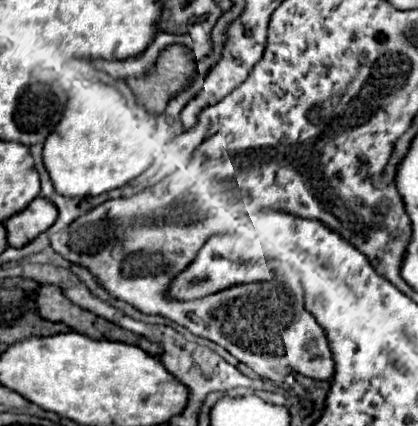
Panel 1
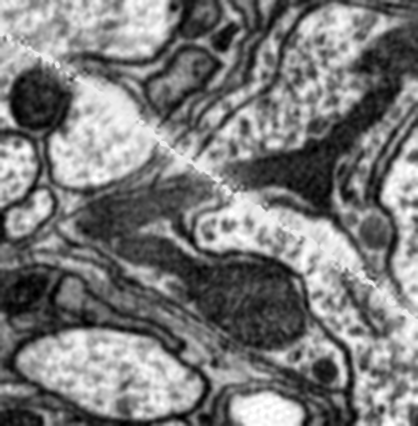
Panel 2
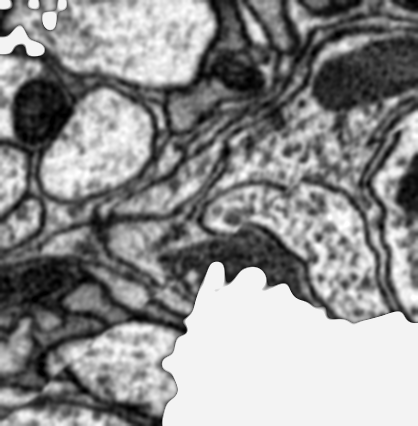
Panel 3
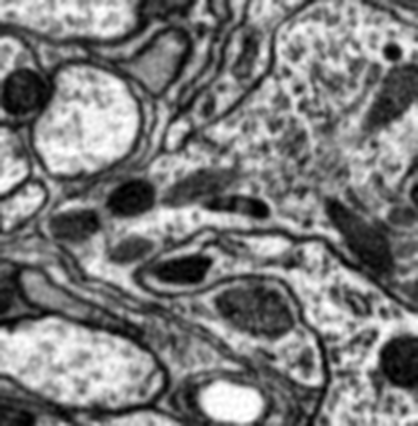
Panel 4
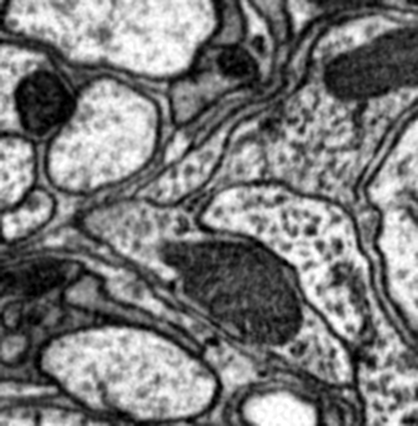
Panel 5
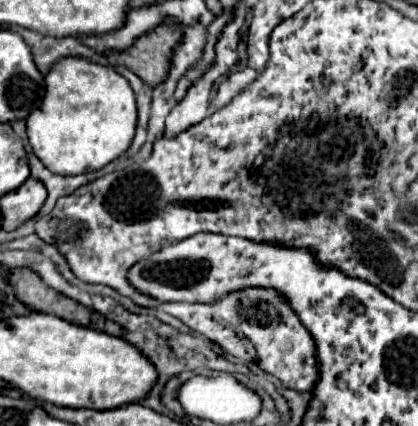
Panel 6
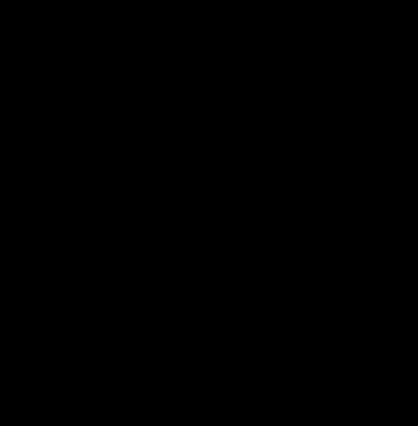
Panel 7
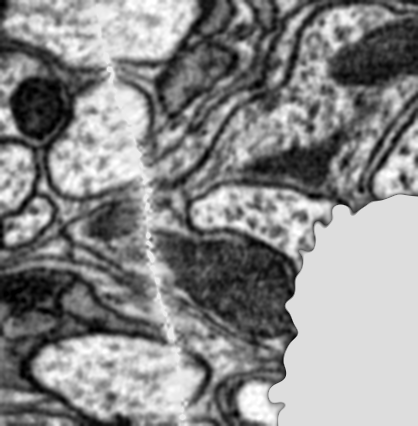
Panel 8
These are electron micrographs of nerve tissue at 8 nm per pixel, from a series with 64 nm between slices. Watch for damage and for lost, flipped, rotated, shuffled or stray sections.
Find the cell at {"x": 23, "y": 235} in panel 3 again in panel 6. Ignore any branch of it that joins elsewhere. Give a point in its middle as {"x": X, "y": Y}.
{"x": 19, "y": 207}

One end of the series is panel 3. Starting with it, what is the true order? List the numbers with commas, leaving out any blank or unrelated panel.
3, 5, 8, 2, 1, 4, 6

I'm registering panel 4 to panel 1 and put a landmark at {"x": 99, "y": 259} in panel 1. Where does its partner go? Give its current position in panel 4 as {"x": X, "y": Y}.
{"x": 91, "y": 244}

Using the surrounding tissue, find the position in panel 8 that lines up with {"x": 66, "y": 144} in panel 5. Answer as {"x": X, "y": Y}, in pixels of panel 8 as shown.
{"x": 68, "y": 153}

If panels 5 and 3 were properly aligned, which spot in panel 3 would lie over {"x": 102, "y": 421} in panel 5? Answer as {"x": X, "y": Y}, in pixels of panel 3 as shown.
{"x": 111, "y": 415}

